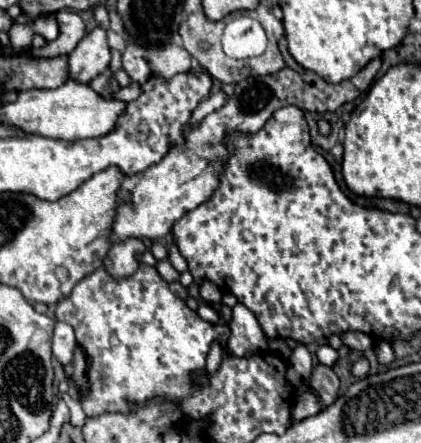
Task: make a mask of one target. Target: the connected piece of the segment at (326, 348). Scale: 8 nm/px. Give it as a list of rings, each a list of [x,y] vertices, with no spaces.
[[[320,345],[318,351],[316,351],[316,357],[318,357],[318,361],[324,363],[324,365],[334,365],[336,359],[338,359],[338,353],[336,353],[330,345]]]

